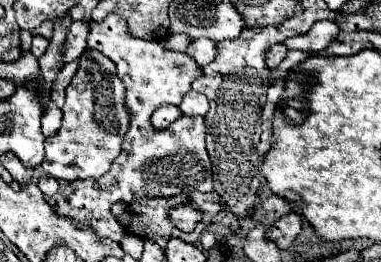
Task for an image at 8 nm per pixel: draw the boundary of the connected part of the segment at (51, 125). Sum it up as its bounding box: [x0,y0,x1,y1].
[42,101,62,137]

